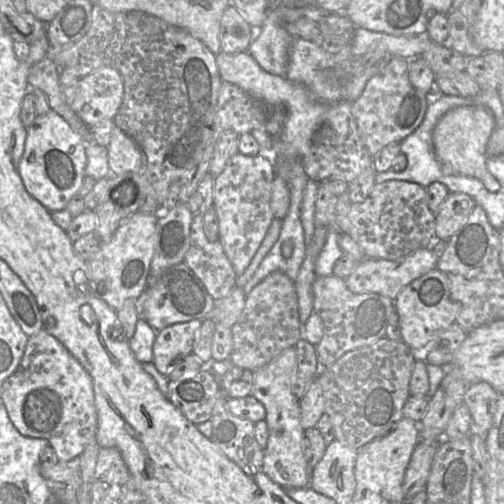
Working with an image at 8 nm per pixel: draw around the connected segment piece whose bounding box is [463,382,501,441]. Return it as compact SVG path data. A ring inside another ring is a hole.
M477 382L468 386L463 402L468 407L472 423L471 434L479 434L486 441L487 432L493 421L499 394L487 382Z

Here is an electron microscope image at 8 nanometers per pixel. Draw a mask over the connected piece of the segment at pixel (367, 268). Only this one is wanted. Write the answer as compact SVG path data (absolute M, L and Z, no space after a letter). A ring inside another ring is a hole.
M430 247L421 248L398 260L365 258L345 279L347 288L355 294L376 293L395 301L398 294L414 280L437 268L438 256Z

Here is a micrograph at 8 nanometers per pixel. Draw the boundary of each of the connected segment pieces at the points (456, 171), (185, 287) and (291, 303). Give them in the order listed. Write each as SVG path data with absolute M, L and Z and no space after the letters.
M458 106L445 113L433 130L437 161L445 175L464 175L482 181L490 192L500 190L500 183L487 169L487 143L496 127L493 115L484 107Z
M184 262L167 268L153 286L145 287L137 301L139 318L143 318L156 331L175 323L202 320L214 305L214 299L203 283Z
M274 271L246 295L245 307L232 326L233 346L230 360L234 366L256 371L285 349L294 347L302 337L295 282L287 274Z

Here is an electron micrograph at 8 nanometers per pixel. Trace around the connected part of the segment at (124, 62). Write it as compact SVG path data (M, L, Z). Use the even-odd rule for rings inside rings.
M96 3L92 8L91 25L87 33L63 50L52 50L49 45L47 57L59 70L70 68L78 77L84 77L101 67L119 71L124 82L124 96L114 122L146 154L146 177L156 193L157 203L162 205L169 186L199 162L213 135L214 116L222 83L216 55L187 31L156 16L142 11L111 12Z

